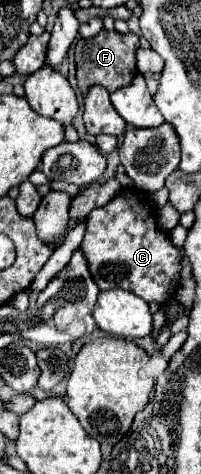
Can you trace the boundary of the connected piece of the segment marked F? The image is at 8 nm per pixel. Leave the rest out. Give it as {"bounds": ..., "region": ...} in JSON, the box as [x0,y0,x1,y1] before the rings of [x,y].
{"bounds":[75,30,139,94],"region":[[[101,30],[95,38],[79,40],[75,48],[75,62],[77,62],[77,84],[79,90],[85,94],[91,86],[101,84],[109,92],[115,92],[123,88],[125,84],[131,84],[137,68],[135,68],[135,50],[139,46],[139,38],[135,34],[119,34],[119,32],[107,32]]]}

